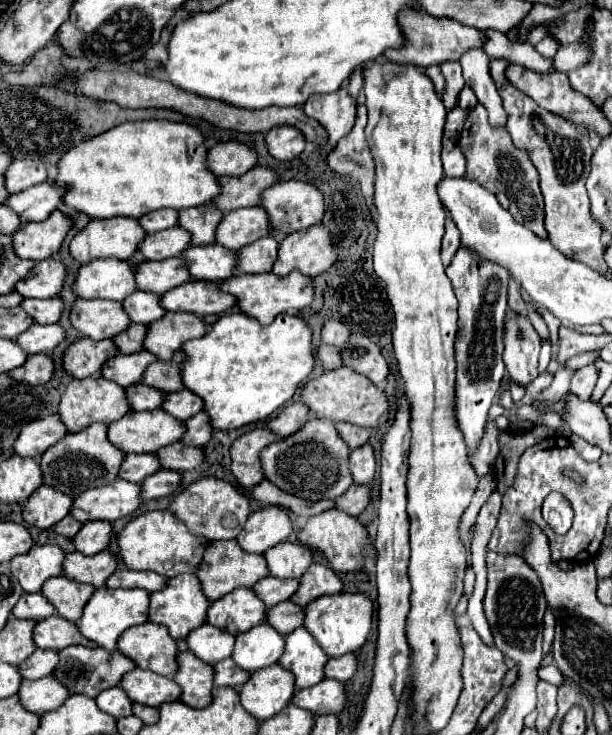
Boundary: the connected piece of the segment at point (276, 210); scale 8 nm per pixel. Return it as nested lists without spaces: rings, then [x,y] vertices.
[[[287,180],[287,182],[277,182],[273,184],[271,188],[267,188],[263,194],[261,194],[261,202],[259,206],[267,212],[269,216],[269,228],[271,228],[271,234],[275,232],[283,232],[283,234],[293,234],[293,232],[299,232],[299,230],[305,230],[313,224],[319,224],[321,218],[323,218],[323,212],[325,212],[325,206],[323,206],[323,194],[311,186],[311,184],[305,184],[305,182],[299,182],[299,180]]]

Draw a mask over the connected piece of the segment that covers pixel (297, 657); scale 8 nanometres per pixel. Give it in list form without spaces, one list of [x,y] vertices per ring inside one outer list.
[[[295,628],[285,636],[285,652],[279,658],[279,664],[295,676],[295,688],[309,688],[323,680],[323,666],[329,660],[321,652],[319,644],[313,642],[305,628]]]

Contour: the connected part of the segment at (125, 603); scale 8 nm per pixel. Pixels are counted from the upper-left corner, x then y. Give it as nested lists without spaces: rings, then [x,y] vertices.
[[[97,588],[89,602],[83,608],[83,616],[77,622],[79,632],[93,640],[97,646],[113,652],[117,648],[117,638],[121,636],[123,630],[143,624],[145,612],[149,608],[149,592],[145,590],[109,590],[109,588]]]

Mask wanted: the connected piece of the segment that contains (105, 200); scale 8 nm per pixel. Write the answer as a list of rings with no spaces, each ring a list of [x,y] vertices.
[[[125,122],[69,148],[53,180],[67,188],[63,202],[89,218],[137,218],[157,208],[191,208],[217,196],[217,176],[205,166],[207,148],[197,128],[185,122]]]

